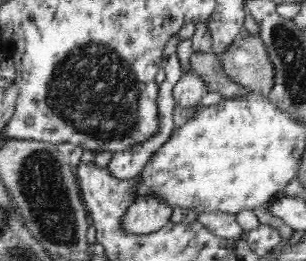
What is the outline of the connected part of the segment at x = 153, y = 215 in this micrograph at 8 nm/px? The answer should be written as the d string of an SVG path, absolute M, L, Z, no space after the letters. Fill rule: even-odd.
M154 192L138 195L122 218L124 227L137 233L154 232L166 227L172 218L173 208L168 201Z

